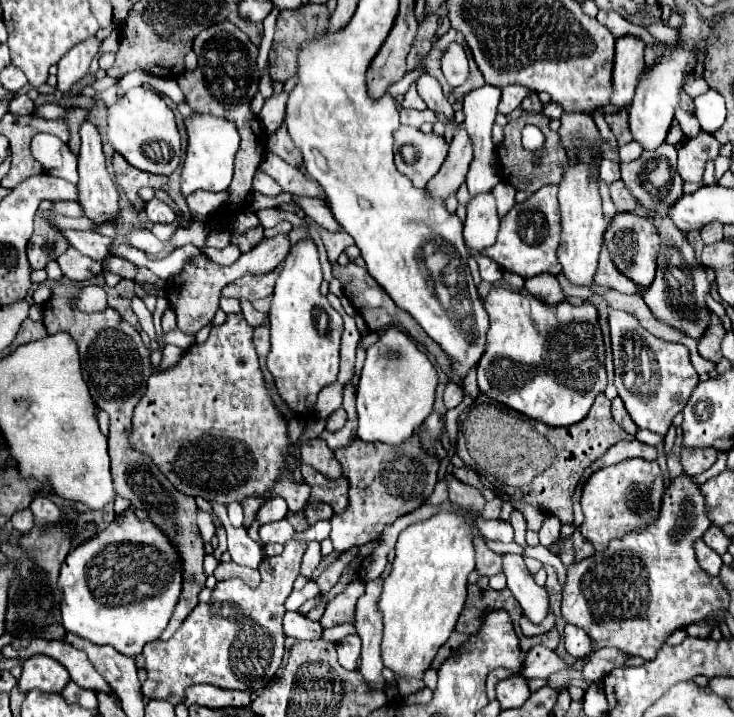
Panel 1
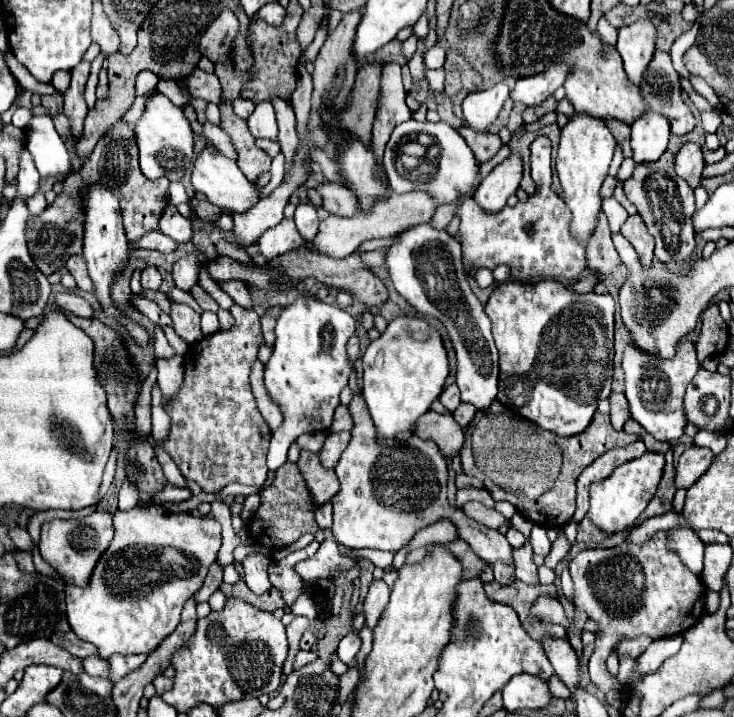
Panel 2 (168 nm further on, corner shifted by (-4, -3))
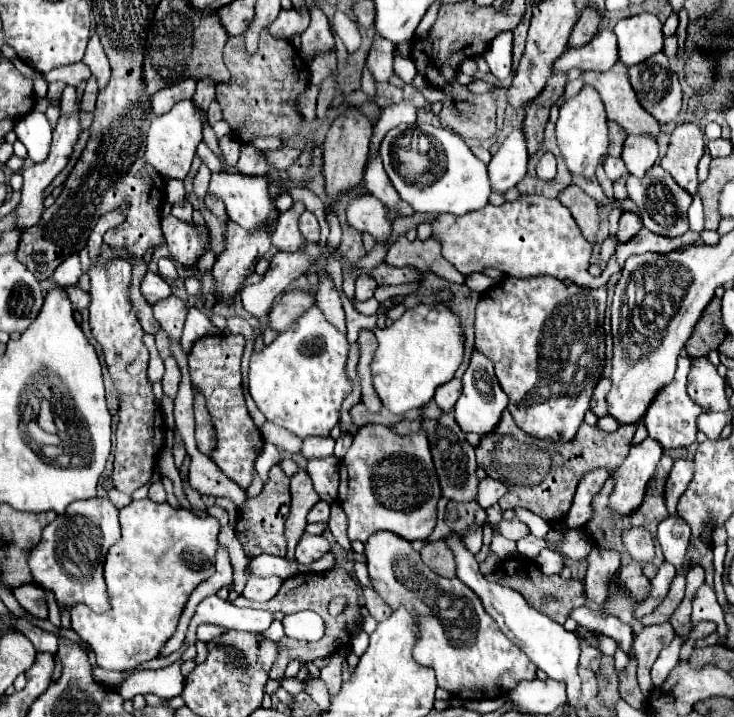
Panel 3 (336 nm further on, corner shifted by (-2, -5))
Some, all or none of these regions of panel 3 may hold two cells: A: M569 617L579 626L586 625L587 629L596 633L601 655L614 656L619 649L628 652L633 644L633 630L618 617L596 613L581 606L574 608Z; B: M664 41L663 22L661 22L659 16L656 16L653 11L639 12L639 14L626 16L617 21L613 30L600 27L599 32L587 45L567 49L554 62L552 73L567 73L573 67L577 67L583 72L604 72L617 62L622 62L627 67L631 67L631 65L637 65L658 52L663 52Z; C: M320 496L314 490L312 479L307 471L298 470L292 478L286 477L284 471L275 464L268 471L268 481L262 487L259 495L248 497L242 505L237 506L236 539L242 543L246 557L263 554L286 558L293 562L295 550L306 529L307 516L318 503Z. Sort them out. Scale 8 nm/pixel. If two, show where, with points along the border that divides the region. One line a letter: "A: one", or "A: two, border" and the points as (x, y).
A: two, border (596, 634), (600, 633), (613, 638), (619, 648)
B: two, border (613, 30), (618, 47), (619, 61)
C: two, border (291, 478), (289, 509), (283, 529), (286, 542), (285, 557)

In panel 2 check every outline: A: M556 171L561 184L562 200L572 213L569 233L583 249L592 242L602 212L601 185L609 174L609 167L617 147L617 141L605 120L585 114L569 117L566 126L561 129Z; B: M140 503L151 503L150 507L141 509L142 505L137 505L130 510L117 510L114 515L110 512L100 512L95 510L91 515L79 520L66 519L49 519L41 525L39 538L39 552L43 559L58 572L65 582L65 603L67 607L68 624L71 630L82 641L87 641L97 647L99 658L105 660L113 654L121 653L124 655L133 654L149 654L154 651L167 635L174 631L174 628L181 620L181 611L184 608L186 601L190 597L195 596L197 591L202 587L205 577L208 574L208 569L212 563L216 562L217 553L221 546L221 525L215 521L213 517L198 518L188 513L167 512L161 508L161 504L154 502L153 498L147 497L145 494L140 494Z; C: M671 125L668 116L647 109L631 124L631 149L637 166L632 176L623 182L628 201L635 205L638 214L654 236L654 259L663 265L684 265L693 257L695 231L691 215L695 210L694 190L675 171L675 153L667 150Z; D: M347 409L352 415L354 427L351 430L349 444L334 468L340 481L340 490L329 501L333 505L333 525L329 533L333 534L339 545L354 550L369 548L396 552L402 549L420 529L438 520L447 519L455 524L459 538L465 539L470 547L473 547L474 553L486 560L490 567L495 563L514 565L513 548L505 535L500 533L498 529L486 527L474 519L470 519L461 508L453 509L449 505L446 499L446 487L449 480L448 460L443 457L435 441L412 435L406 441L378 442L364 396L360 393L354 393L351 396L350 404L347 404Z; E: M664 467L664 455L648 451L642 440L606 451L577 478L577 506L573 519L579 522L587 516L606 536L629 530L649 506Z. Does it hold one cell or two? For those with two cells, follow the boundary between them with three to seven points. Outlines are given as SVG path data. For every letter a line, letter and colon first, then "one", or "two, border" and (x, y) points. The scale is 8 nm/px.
A: one
B: two, border (113, 515), (111, 541), (94, 563), (86, 583), (81, 585), (68, 581), (65, 584)
C: two, border (666, 149), (656, 160), (637, 164)
D: one
E: two, border (647, 450), (635, 459), (622, 462), (607, 476), (595, 481), (589, 487), (587, 515)

